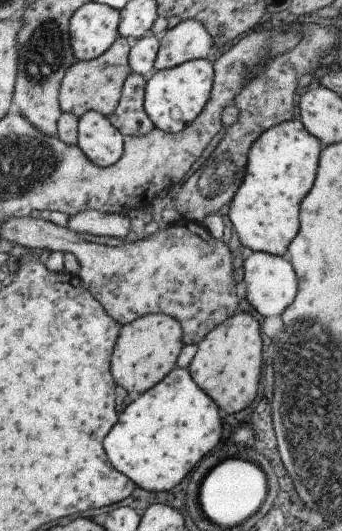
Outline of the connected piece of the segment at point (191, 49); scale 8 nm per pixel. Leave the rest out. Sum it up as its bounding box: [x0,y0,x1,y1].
[153,20,212,71]

